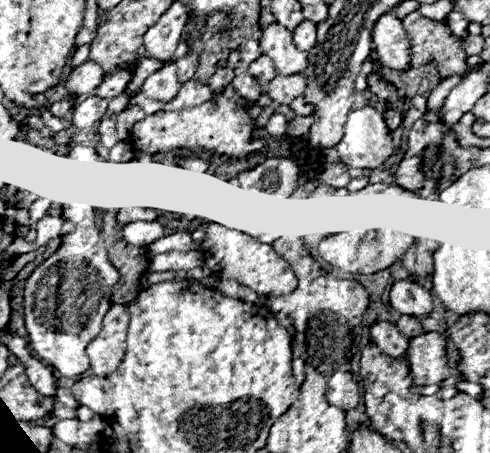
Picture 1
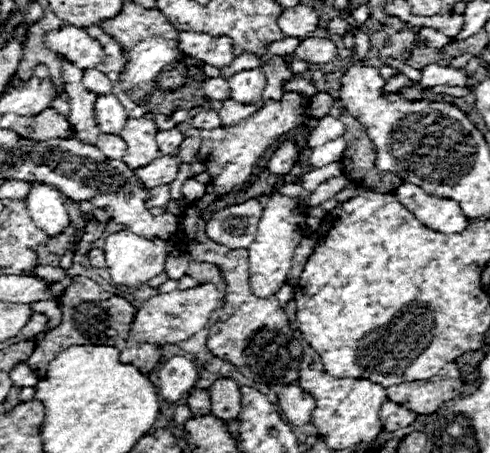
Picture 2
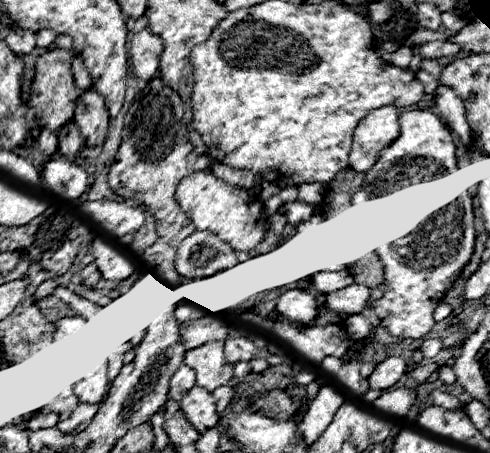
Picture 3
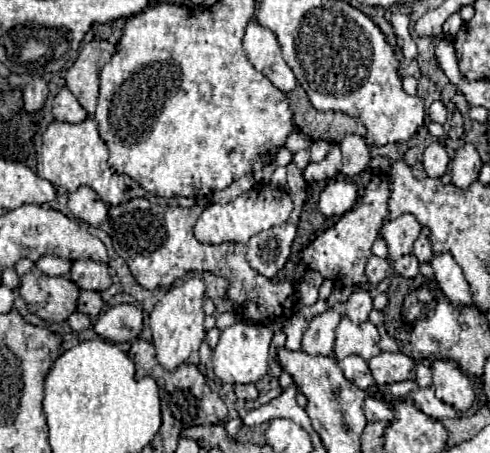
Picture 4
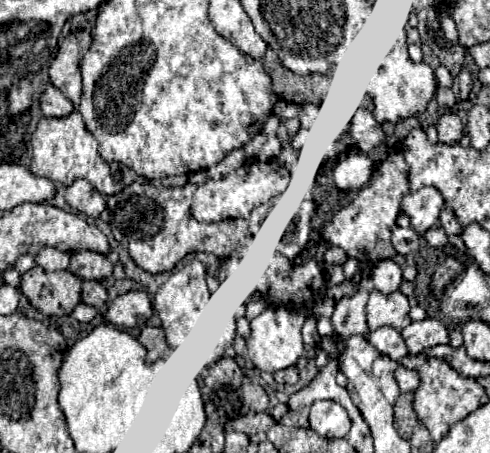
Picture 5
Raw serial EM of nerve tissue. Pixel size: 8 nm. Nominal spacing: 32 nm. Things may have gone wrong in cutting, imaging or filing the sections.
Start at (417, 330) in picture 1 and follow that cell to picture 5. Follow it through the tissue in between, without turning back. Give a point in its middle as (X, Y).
(94, 294)

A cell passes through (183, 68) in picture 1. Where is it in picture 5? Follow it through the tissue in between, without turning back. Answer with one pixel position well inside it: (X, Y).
(437, 237)

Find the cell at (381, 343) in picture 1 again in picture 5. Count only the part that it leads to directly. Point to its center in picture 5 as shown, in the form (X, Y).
(88, 265)

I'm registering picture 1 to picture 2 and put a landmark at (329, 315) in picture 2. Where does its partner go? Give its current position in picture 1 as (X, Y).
(257, 353)

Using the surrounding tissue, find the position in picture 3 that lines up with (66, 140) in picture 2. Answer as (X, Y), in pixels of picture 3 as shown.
(146, 416)

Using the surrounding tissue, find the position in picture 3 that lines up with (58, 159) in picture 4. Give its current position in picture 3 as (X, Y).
(170, 1)

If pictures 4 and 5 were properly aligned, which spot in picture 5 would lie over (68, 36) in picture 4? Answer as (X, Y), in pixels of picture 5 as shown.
(46, 31)

